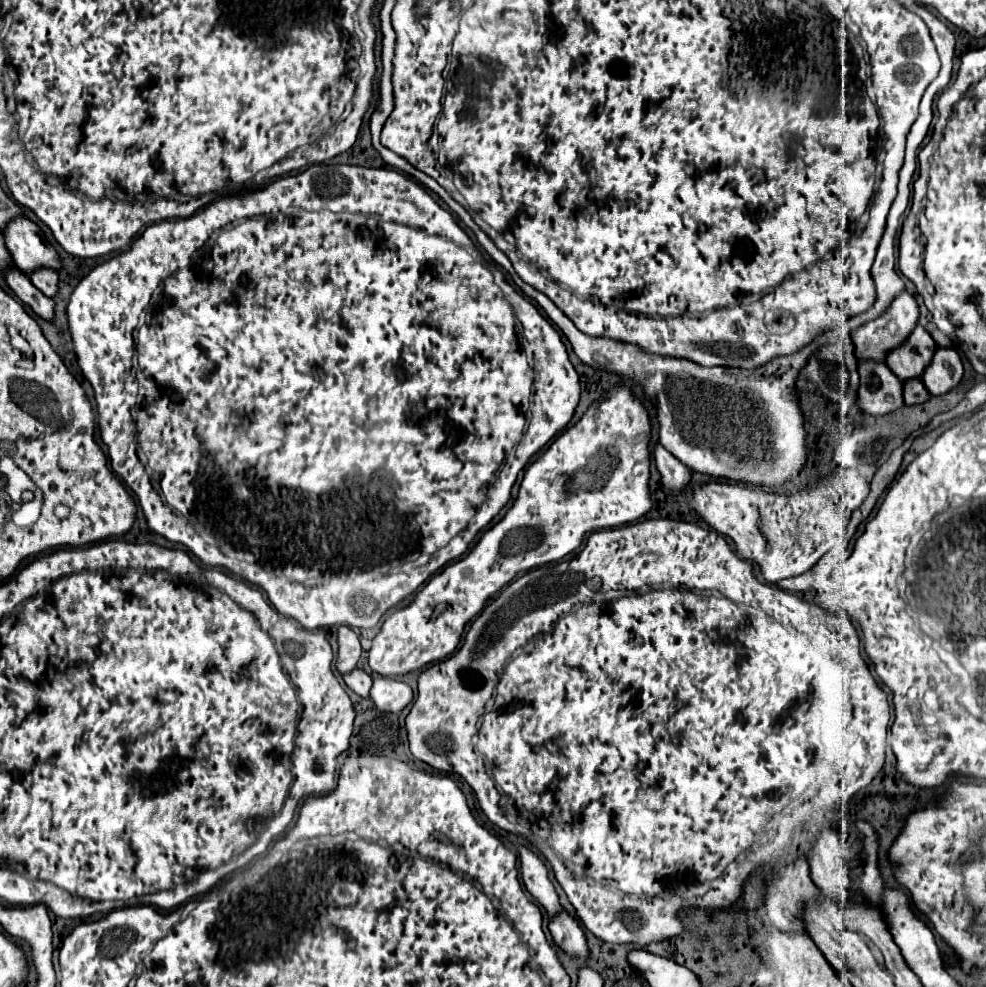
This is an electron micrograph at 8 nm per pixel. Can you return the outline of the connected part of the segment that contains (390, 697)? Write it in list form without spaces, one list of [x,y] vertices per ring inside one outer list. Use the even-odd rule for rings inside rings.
[[[377,678],[371,688],[371,700],[381,712],[399,714],[413,700],[413,692],[405,682],[393,678]]]

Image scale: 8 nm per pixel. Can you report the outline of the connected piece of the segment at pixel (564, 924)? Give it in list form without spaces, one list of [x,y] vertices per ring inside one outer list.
[[[565,910],[561,914],[557,914],[551,922],[549,922],[549,930],[553,936],[553,942],[569,956],[573,958],[581,958],[581,960],[589,960],[589,948],[587,948],[587,940],[585,934],[579,926],[579,922],[575,918],[571,918]]]

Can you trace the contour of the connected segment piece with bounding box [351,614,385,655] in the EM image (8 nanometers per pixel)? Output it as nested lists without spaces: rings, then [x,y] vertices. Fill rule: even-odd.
[[[385,614],[383,615],[383,617],[381,618],[381,620],[379,621],[379,623],[374,626],[373,628],[369,628],[369,629],[354,629],[351,628],[351,630],[353,630],[353,632],[355,632],[355,634],[357,634],[357,636],[359,636],[359,644],[361,644],[361,655],[363,653],[363,649],[362,649],[362,642],[372,642],[373,638],[379,633],[379,630],[381,630],[381,626],[383,624],[385,620]]]

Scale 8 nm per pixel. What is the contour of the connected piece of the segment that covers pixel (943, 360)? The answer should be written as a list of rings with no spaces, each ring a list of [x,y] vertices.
[[[937,348],[931,366],[923,374],[923,384],[933,396],[951,392],[963,378],[963,362],[955,348]]]

